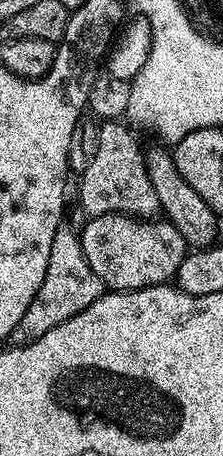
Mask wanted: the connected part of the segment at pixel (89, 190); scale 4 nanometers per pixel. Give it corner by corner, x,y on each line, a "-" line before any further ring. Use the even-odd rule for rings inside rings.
106,119
97,129
97,145
95,152
86,164
86,168
79,173
81,189
77,196
81,199
81,208
86,217
111,216
136,216
138,218
153,218
161,212
161,203
155,194
155,186
151,186
151,178
147,174
143,144
133,137
134,129
128,123
118,122
116,119

